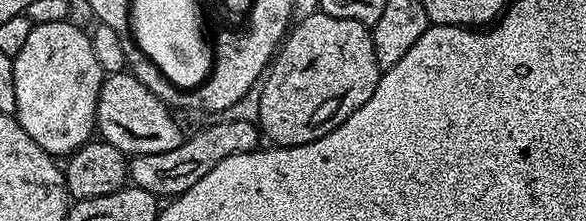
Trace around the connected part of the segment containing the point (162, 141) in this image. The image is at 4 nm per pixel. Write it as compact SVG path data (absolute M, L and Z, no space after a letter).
M107 73L102 79L98 107L96 108L97 133L101 141L112 144L121 154L151 154L168 152L184 141L184 133L176 119L170 115L167 103L154 95L153 89L145 86L130 74Z

